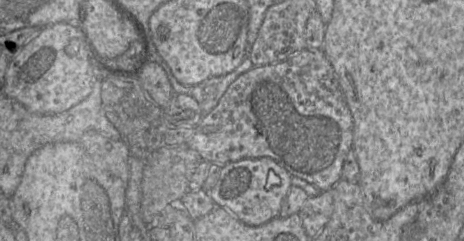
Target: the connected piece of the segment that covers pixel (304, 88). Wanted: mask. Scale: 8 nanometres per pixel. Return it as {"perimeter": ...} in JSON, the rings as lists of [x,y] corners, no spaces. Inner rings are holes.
{"perimeter":[[[305,49],[287,59],[269,65],[255,66],[238,76],[227,88],[218,104],[195,127],[195,132],[186,146],[196,151],[204,161],[220,166],[243,159],[270,158],[284,168],[291,176],[303,179],[318,187],[321,191],[332,189],[342,177],[343,164],[347,154],[352,151],[353,117],[339,84],[338,77],[330,61],[322,50]]]}

